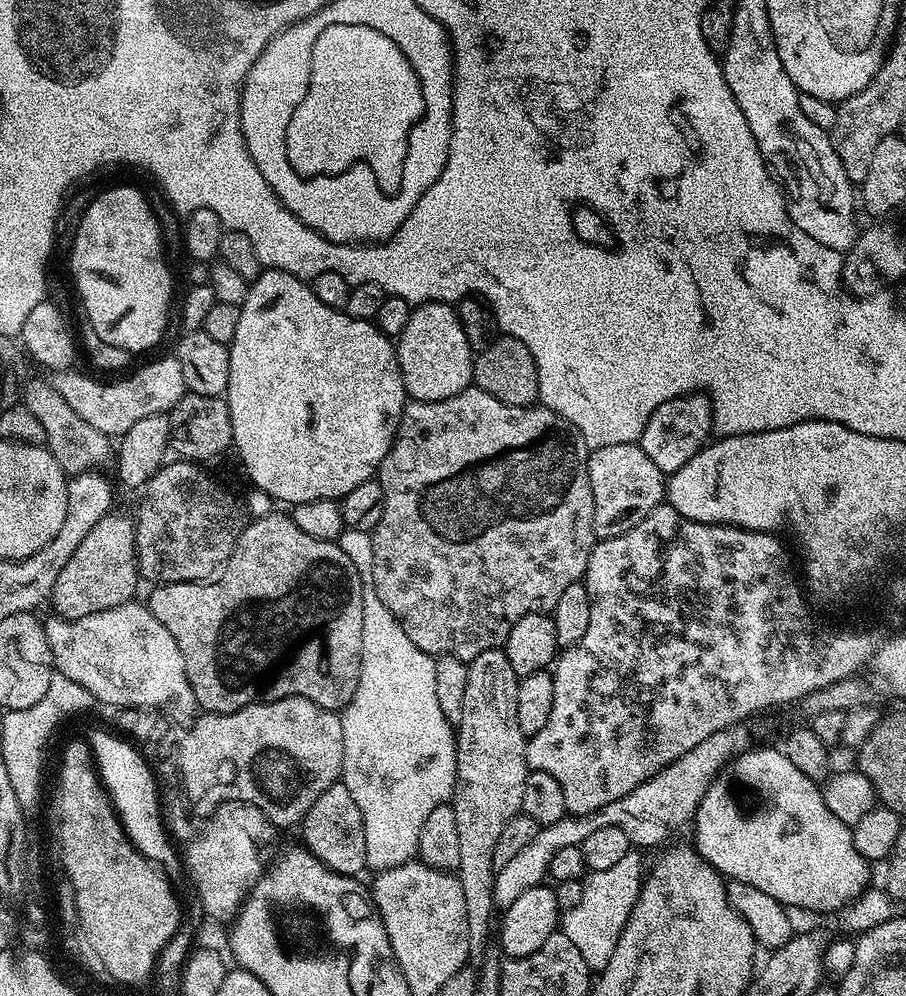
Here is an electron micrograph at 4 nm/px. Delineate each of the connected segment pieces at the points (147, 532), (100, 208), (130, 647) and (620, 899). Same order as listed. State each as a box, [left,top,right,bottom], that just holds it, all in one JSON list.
[[134,458,246,585],[72,188,172,354],[43,603,198,717],[562,852,646,973]]

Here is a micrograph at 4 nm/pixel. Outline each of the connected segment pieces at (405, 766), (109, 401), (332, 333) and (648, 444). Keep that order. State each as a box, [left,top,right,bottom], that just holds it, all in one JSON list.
[[339,528,457,872],[51,354,186,438],[226,268,406,506],[638,392,713,474]]

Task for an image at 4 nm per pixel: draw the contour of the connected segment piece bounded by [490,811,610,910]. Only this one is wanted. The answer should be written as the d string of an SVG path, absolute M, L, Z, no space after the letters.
M607 811L591 812L589 816L568 814L558 822L543 825L540 833L534 838L534 842L530 842L530 846L525 846L519 854L514 854L514 858L510 858L510 862L506 862L506 866L495 869L495 875L492 876L493 890L490 893L495 907L503 910L514 906L516 899L522 898L522 894L526 894L526 890L541 887L549 879L550 858L554 858L554 854L558 854L558 850L563 850L566 846L580 845L588 835L594 834L594 830L602 830L602 826L610 823L608 815Z

